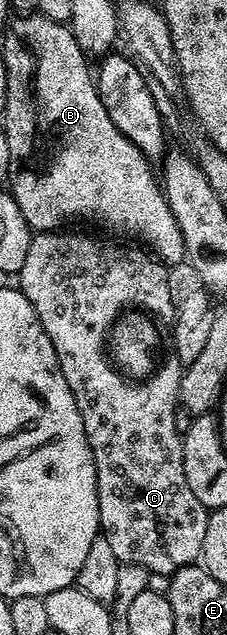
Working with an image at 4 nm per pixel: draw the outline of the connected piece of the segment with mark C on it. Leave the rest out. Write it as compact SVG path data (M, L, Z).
M57 229L55 231L42 231L33 234L29 242L26 261L23 262L19 271L18 289L30 301L42 329L46 329L46 337L50 337L50 345L54 345L54 353L58 357L58 365L62 369L62 377L66 377L66 385L70 385L70 393L74 393L74 405L78 405L78 413L82 417L82 429L86 429L86 441L90 445L90 453L94 457L94 469L96 470L96 488L98 489L98 513L100 514L100 535L106 539L107 544L117 558L119 564L142 566L153 576L164 575L171 577L178 569L193 566L201 558L204 549L204 538L206 537L206 525L208 524L209 508L194 497L190 485L186 485L186 469L182 461L182 449L184 440L181 428L176 428L176 411L180 407L180 376L182 366L175 357L161 362L156 370L146 379L133 381L125 377L114 366L108 358L106 340L108 330L116 322L121 313L129 309L143 311L157 320L171 320L174 315L174 299L172 301L172 283L168 280L169 268L161 263L159 259L143 250L132 247L115 247L112 243L103 243L100 239L91 239L88 235L71 235L68 229Z

